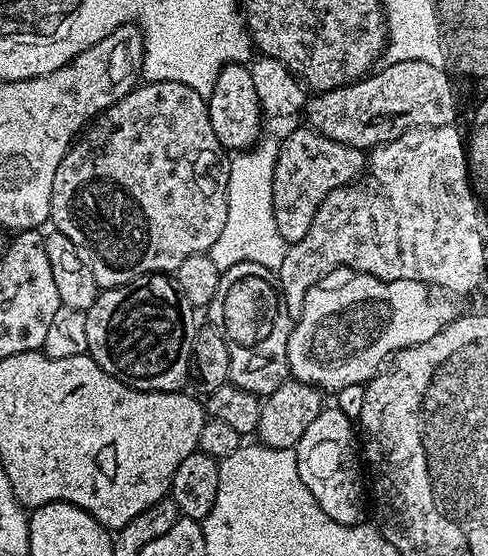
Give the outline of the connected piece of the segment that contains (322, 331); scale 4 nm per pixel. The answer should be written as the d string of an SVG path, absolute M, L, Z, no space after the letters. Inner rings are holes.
M353 268L331 270L311 290L307 290L301 317L294 323L287 342L287 358L292 379L314 384L322 390L336 390L352 384L365 384L378 375L404 348L435 338L439 330L456 320L459 309L444 295L431 290L430 285L418 280L380 280Z

